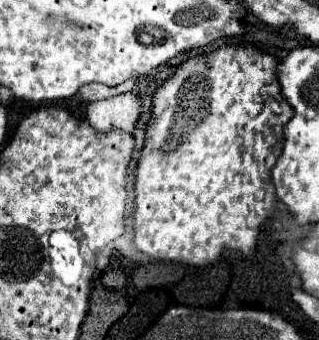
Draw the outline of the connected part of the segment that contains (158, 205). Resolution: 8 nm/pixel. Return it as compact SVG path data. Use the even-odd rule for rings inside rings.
M221 45L221 47L213 49L211 53L201 53L201 55L195 55L195 57L189 57L187 61L183 61L179 67L175 67L173 75L169 79L161 81L161 85L155 89L153 99L151 99L151 117L145 127L145 143L143 143L134 172L134 207L130 207L132 211L128 212L132 214L129 217L133 222L133 243L141 253L145 253L147 257L157 259L157 261L175 261L175 263L183 263L183 265L211 265L219 259L221 249L225 249L225 247L241 251L243 255L251 255L255 251L261 225L275 213L277 205L281 203L275 195L271 169L275 167L275 163L283 151L283 143L285 143L283 127L293 117L289 101L281 95L281 85L277 79L277 63L279 61L275 57L261 53L253 45Z

